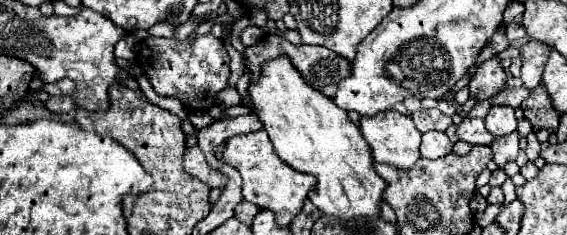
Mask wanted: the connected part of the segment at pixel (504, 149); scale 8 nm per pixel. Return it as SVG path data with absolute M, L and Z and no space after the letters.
M518 131L506 135L506 137L496 137L490 147L492 147L492 153L494 153L494 163L498 167L504 167L508 161L516 161L518 157L518 141L520 141L520 135Z

